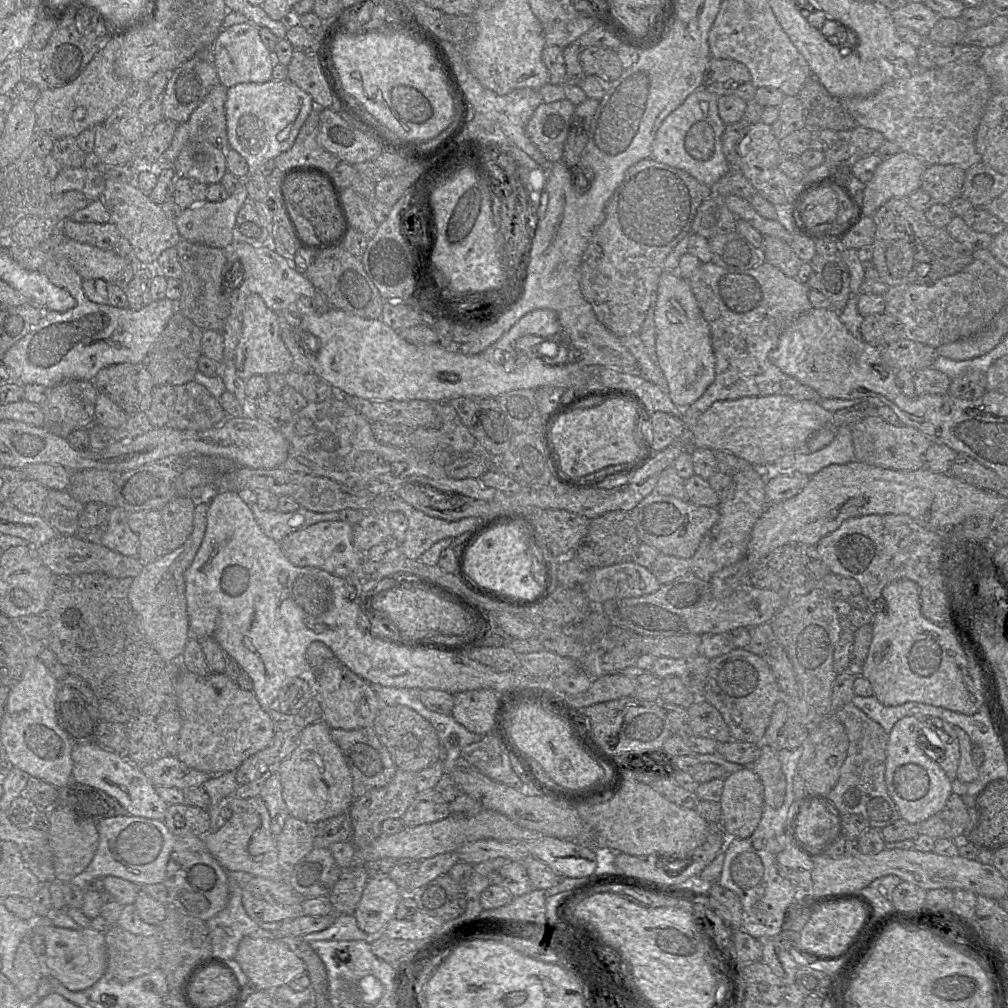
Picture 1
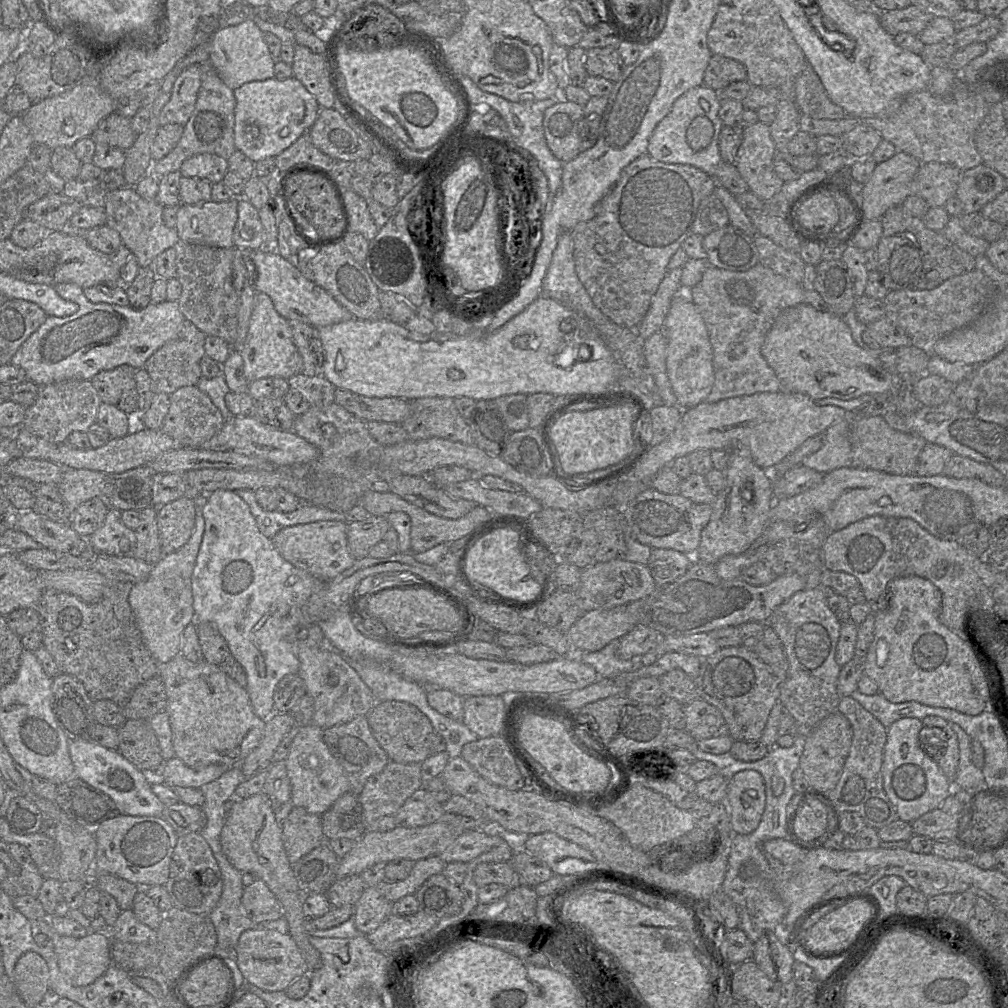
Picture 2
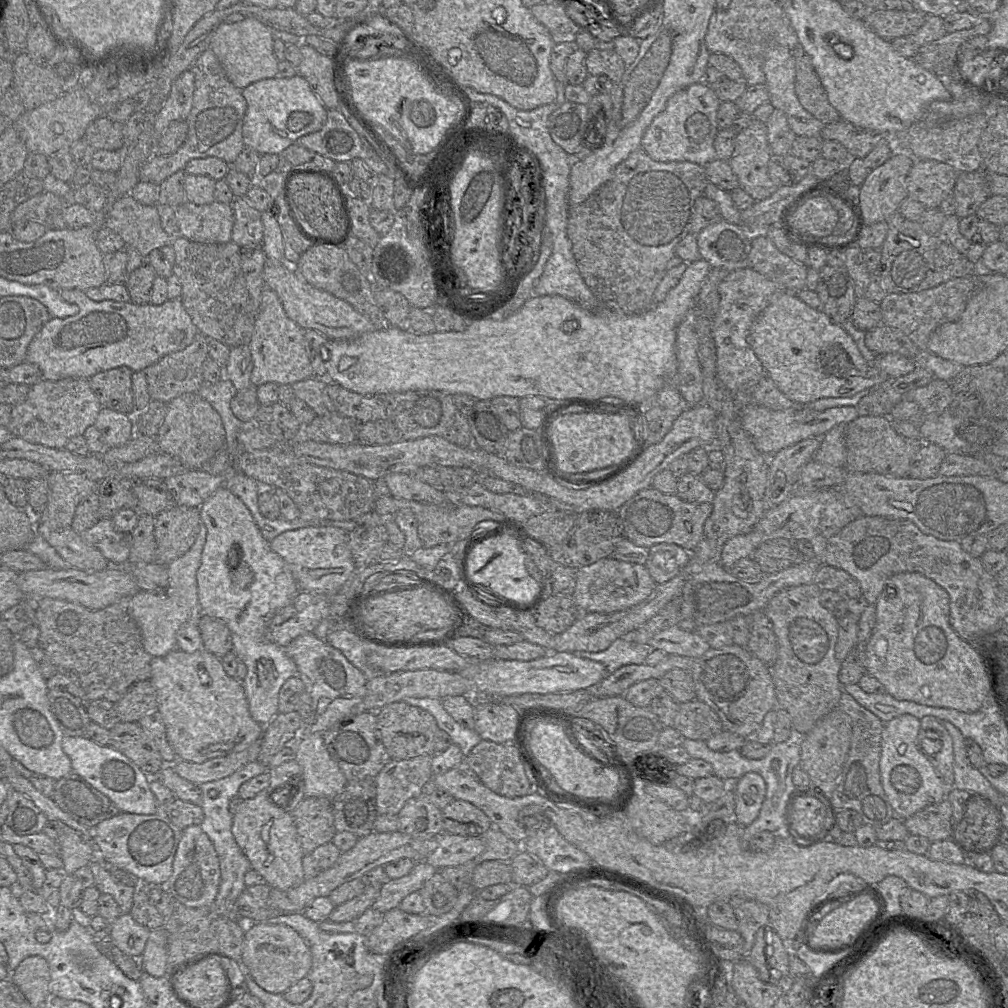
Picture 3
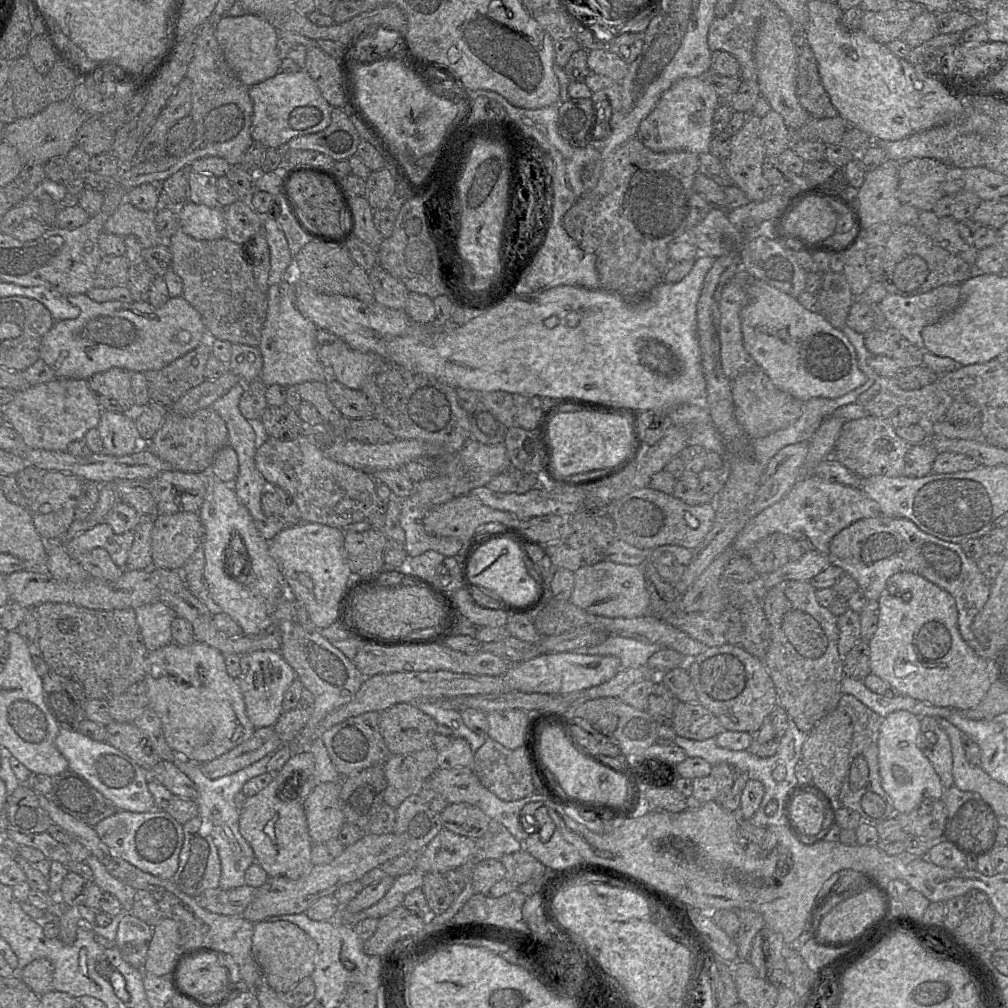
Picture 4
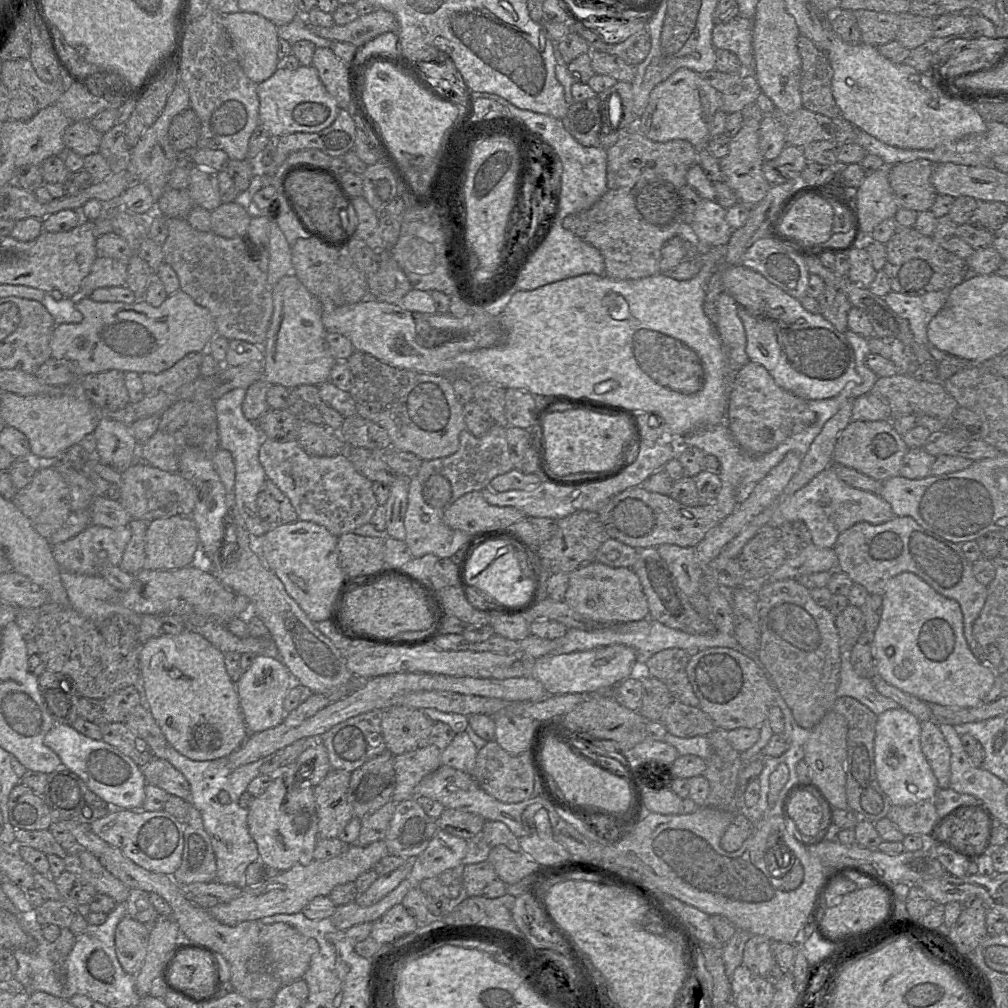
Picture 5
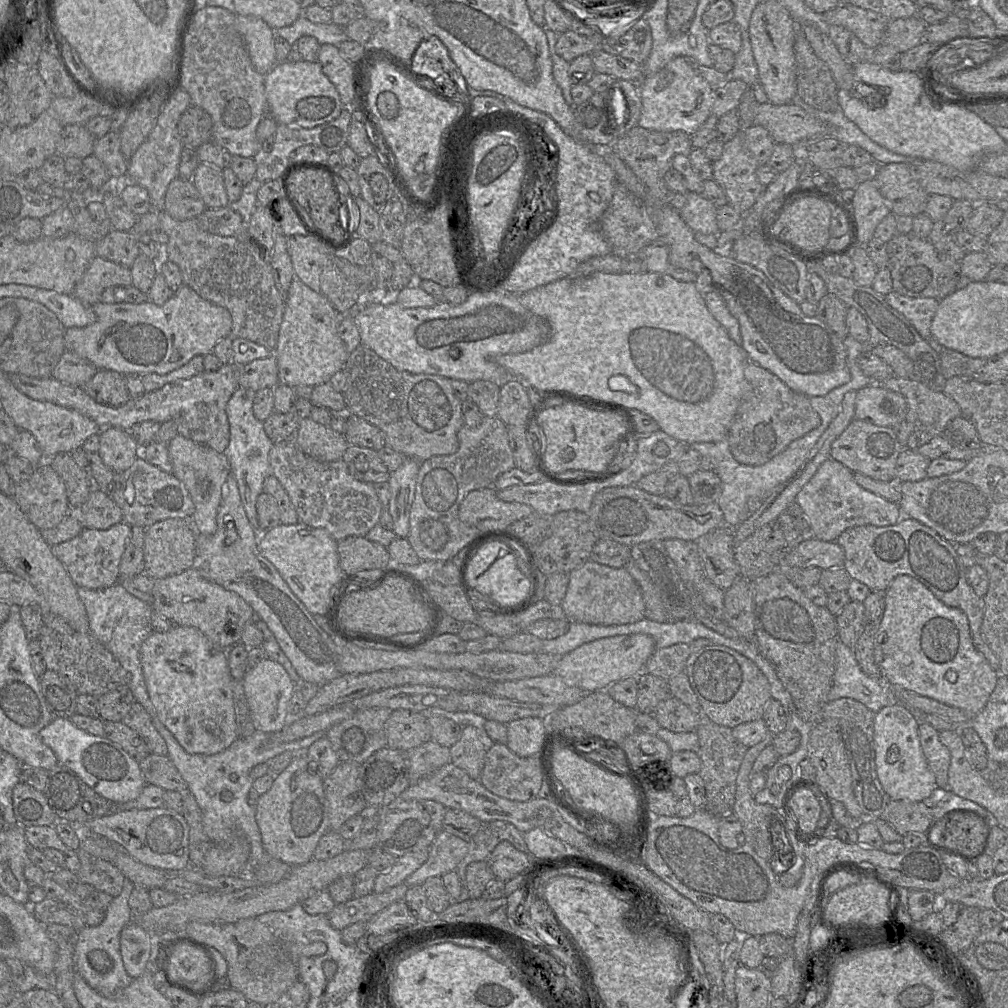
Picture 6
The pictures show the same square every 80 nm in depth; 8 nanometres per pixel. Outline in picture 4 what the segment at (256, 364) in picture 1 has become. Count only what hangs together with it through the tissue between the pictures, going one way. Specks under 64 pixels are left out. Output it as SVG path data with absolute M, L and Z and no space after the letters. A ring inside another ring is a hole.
M289 275L268 286L267 315L258 349L262 356L259 379L268 387L274 384L290 387L304 382L326 382L328 370L321 364L315 349L317 326L305 318L296 306L295 280Z

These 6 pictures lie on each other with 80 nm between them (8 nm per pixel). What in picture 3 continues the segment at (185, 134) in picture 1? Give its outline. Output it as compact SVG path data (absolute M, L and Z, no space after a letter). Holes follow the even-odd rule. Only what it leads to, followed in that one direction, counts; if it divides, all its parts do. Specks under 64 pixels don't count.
M210 48L201 53L188 70L191 70L195 75L195 89L192 109L186 119L188 124L187 138L174 154L168 156L152 155L140 168L140 181L159 185L177 171L184 170L190 160L197 158L217 157L232 166L245 147L242 127L247 102L242 95L242 89L235 87L230 82Z

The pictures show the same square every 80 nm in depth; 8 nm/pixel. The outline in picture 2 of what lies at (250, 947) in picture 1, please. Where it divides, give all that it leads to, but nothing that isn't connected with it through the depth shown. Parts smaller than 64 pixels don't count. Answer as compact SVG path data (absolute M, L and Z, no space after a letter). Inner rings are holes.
M265 928L244 931L234 949L235 962L247 984L264 991L286 991L298 978L309 974L309 968L293 938L287 933Z

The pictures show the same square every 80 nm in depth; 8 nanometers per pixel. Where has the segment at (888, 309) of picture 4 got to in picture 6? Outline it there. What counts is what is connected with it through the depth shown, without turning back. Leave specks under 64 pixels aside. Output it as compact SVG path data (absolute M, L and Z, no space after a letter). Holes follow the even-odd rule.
M895 291L886 294L885 299L913 324L922 338L931 338L931 322L940 301L935 298L912 298Z

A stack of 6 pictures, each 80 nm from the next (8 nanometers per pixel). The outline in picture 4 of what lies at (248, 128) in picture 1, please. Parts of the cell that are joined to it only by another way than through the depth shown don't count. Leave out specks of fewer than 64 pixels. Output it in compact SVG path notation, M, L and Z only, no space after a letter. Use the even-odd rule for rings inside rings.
M304 69L295 73L279 72L275 76L249 88L253 103L252 140L266 147L280 148L293 137L317 133L331 123L332 107L322 96L314 80Z

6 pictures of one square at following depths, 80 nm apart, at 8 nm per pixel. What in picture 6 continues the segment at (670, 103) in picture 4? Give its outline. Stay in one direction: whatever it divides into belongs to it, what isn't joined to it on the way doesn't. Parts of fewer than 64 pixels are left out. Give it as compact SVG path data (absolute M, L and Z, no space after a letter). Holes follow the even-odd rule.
M684 56L672 59L657 73L644 77L638 83L638 90L641 115L637 125L655 131L683 131L692 135L708 119L714 103L714 88L693 71Z

